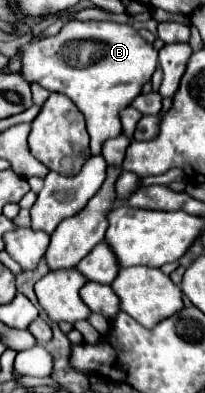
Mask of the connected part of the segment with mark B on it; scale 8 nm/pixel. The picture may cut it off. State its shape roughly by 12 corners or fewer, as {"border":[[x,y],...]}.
{"border":[[67,22],[17,50],[85,114],[91,154],[157,68],[131,24]]}

